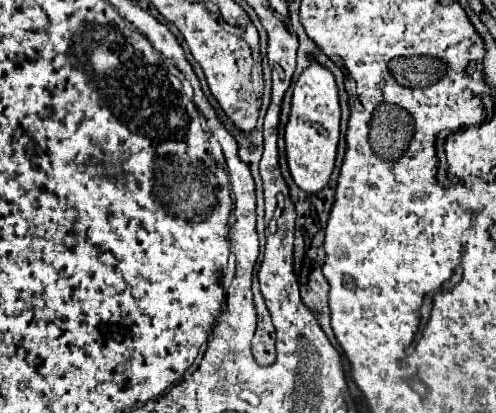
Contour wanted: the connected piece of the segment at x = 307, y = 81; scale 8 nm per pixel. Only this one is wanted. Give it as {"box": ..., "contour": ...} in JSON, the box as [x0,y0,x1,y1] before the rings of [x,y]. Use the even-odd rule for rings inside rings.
{"box":[286,63,341,193],"contour":[[[312,63],[296,81],[294,97],[292,97],[292,111],[286,125],[286,151],[288,151],[288,167],[292,173],[294,183],[306,193],[318,193],[328,185],[336,147],[340,139],[341,107],[338,103],[338,87],[334,75],[318,65]]]}

